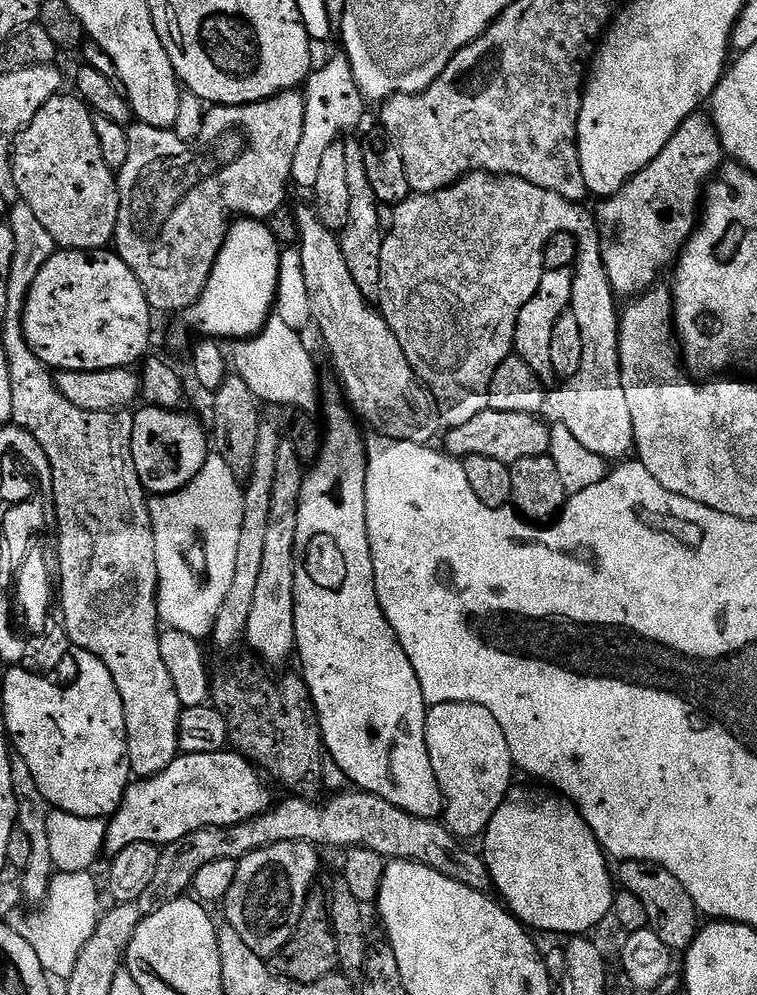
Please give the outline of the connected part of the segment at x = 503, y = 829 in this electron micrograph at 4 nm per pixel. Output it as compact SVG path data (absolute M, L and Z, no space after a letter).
M513 786L509 788L508 793L506 794L506 798L504 799L504 804L502 806L498 806L498 810L494 810L494 818L490 818L490 822L488 823L487 829L482 837L482 843L484 843L484 848L482 847L482 855L484 857L484 861L486 862L486 866L490 870L490 874L492 875L492 888L495 889L495 891L500 891L501 897L499 896L499 899L503 901L508 911L511 912L512 915L515 916L516 919L519 920L520 923L529 930L535 930L535 928L537 928L537 930L540 932L565 932L565 937L568 938L575 938L581 934L591 933L591 928L596 928L600 923L603 922L604 919L609 919L610 913L612 911L612 898L614 895L614 887L612 888L612 882L614 886L614 872L612 868L611 870L608 869L608 864L610 865L609 857L606 855L602 845L598 842L598 838L594 838L594 834L590 830L590 826L586 822L586 818L582 818L580 811L578 811L578 809L576 809L576 807L573 806L569 800L565 800L564 797L555 790L549 790L544 786L536 787L540 788L519 788L519 786Z

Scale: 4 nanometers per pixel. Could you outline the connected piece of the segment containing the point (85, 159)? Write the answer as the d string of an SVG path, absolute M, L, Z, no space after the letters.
M61 94L50 98L50 102L46 102L46 106L42 106L42 110L38 110L38 114L34 114L34 122L30 122L30 126L23 128L20 133L14 137L12 147L12 166L14 172L14 182L17 183L18 194L21 201L30 206L30 210L34 210L38 222L42 222L42 226L49 232L50 238L54 238L57 246L64 250L74 252L90 252L93 250L104 250L113 243L116 234L116 223L118 222L118 210L120 209L120 190L118 187L117 177L114 170L110 166L106 166L106 158L102 158L102 146L98 146L98 134L94 130L93 111L80 99L79 95Z

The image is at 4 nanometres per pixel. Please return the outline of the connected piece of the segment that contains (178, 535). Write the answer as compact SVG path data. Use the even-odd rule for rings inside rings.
M209 454L200 473L185 488L149 503L158 566L156 605L165 629L182 630L201 642L211 637L214 618L218 618L218 609L234 579L243 501L241 481L234 478L220 456Z

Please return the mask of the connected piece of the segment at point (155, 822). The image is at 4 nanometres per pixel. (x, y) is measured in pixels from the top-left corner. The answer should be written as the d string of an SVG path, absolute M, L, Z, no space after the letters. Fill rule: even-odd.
M235 750L214 754L177 755L176 760L170 762L170 766L166 766L166 770L162 770L157 776L137 779L124 789L120 807L107 821L108 833L105 835L103 851L109 857L114 857L134 842L163 846L178 842L178 838L186 838L186 834L194 830L244 824L258 814L268 811L270 807L268 788L263 782L265 783L256 765Z

